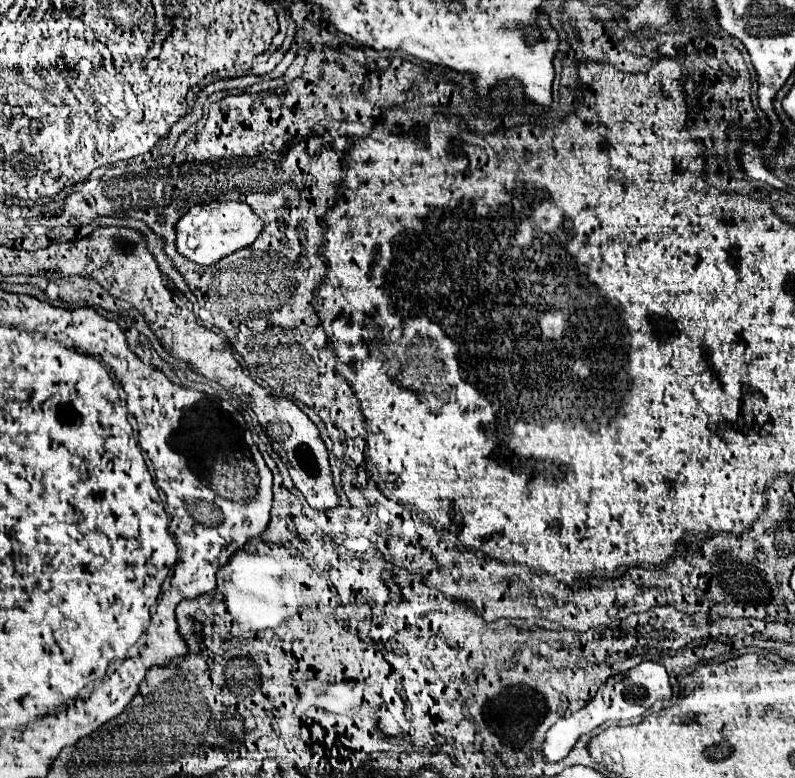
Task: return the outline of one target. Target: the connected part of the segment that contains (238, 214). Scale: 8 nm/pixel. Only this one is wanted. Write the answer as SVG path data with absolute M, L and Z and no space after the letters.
M213 201L207 205L195 205L175 225L177 251L199 265L211 265L231 255L233 251L253 245L255 239L263 233L263 229L265 223L257 217L257 213L247 203Z

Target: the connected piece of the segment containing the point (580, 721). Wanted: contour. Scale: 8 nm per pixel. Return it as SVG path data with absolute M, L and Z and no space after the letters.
M641 661L637 667L629 669L627 673L609 677L605 681L605 685L599 687L597 695L579 713L573 713L571 717L557 721L545 735L543 755L547 761L561 761L567 757L567 753L571 751L571 747L583 733L589 733L591 729L595 729L597 725L607 723L607 721L617 723L617 721L635 719L635 717L643 715L655 701L669 699L669 697L671 697L671 683L669 683L669 675L667 675L665 667L659 663L653 663L653 661Z

